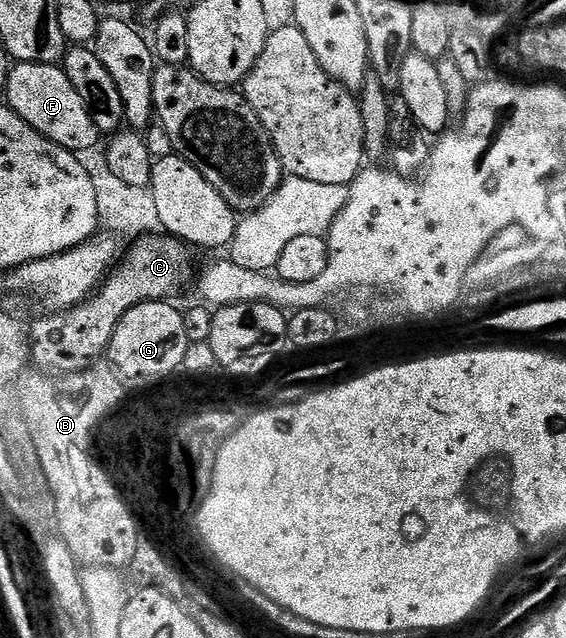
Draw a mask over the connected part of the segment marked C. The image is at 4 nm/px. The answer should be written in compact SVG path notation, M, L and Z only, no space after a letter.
M150 235L150 236L140 236L138 240L136 240L135 246L132 247L131 250L124 252L122 254L121 260L114 266L113 269L104 277L102 284L99 285L97 289L87 298L87 300L81 302L79 305L73 306L71 309L67 310L67 312L52 312L50 315L43 315L43 318L40 321L35 321L32 325L29 325L29 357L32 362L35 361L40 370L46 371L51 375L66 375L68 373L80 373L81 370L88 368L89 363L95 363L100 360L99 357L108 352L111 347L111 340L113 339L113 331L117 327L117 323L121 318L124 317L126 313L128 313L134 305L140 305L142 301L167 301L168 299L175 299L171 297L175 297L179 292L182 291L183 288L186 287L187 284L192 284L193 281L193 273L191 277L191 253L192 250L188 248L183 241L179 240L176 237L170 235Z

